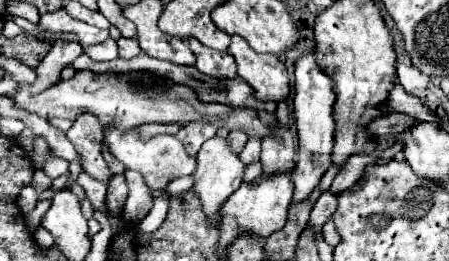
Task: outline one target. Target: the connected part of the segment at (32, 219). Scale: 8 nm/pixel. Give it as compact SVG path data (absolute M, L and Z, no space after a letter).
M46 199L37 203L36 207L25 214L25 225L29 232L34 233L35 230L40 226L41 218L50 208L51 199Z

